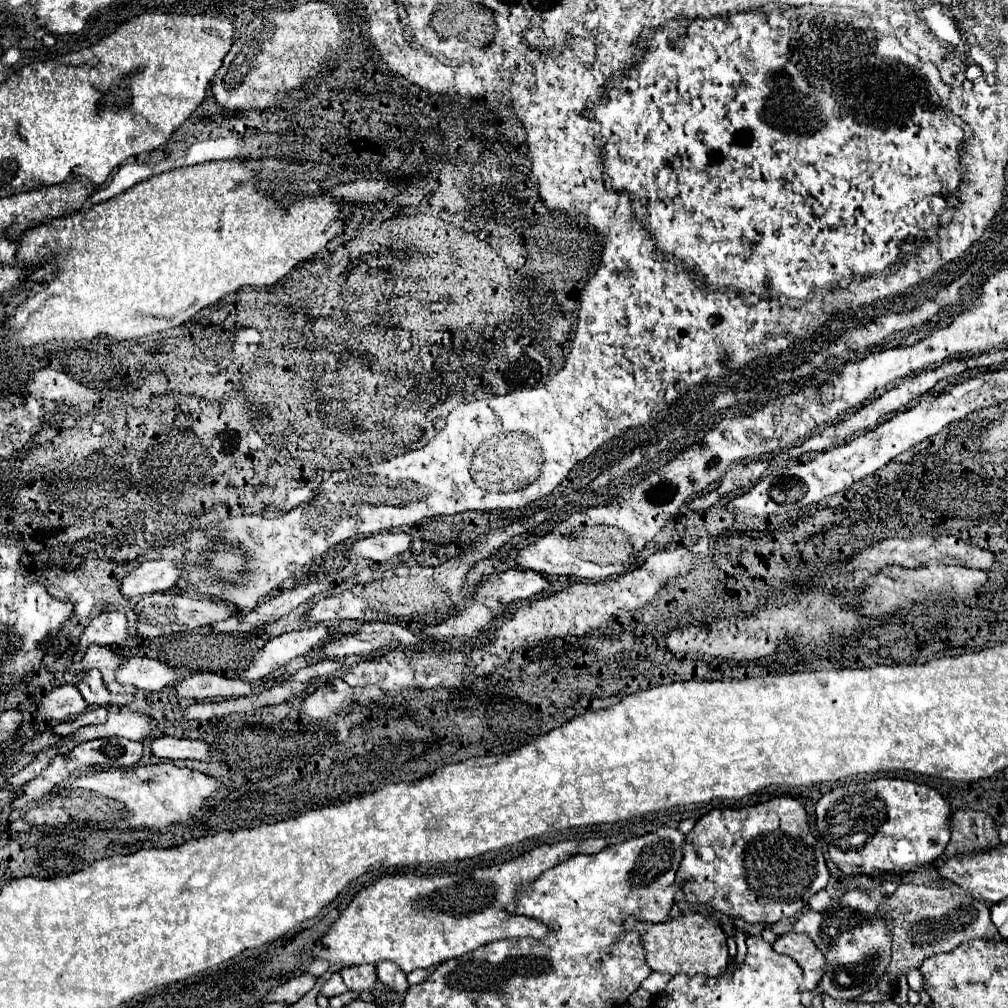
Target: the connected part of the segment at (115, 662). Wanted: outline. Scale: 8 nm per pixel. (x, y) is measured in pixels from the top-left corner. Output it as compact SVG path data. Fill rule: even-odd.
M90 644L90 648L86 650L86 656L80 662L80 668L98 668L106 680L106 688L110 692L132 692L130 684L120 684L116 680L116 672L122 666L124 656L114 654L110 648L106 646L98 646L98 644Z

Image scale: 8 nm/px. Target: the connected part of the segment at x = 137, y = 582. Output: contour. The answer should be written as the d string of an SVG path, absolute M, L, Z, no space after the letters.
M152 560L142 562L136 570L132 570L122 580L122 594L126 598L142 596L142 594L154 594L154 592L166 592L176 586L180 580L182 570L172 560Z

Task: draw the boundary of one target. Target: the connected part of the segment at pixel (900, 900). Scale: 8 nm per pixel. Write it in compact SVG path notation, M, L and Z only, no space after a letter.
M900 884L898 890L878 906L878 916L886 916L892 926L892 962L882 976L882 980L868 992L860 994L856 1002L888 1002L898 990L898 976L908 974L912 968L920 968L922 962L934 954L950 952L958 944L970 942L974 938L994 940L996 928L990 920L990 910L984 902L972 896L956 896L944 888L926 888L914 884Z

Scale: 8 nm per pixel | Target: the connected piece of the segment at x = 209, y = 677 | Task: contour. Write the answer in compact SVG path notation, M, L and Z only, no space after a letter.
M196 672L194 676L184 678L176 686L176 692L182 698L228 700L228 698L238 698L238 696L252 696L254 686L244 680L230 680L226 676L212 674L212 672Z

